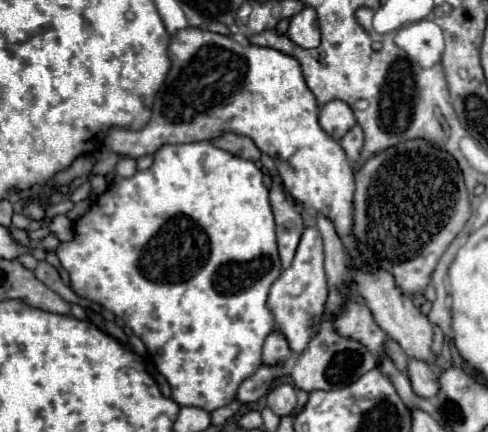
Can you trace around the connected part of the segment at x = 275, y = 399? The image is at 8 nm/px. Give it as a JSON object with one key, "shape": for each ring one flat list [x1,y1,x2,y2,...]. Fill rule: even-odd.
{"shape":[[281,384,275,386,269,394,267,394,267,406,277,414,277,416,287,416,291,414,291,410,297,404,297,392,291,384]]}

